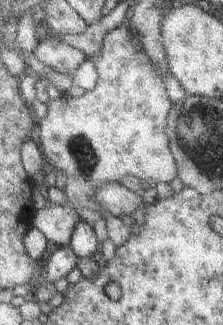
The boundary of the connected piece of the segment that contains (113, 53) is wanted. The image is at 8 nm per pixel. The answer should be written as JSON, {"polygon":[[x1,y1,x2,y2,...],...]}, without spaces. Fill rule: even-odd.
{"polygon":[[128,21,109,30,102,38,102,54,92,60,98,70,98,84,79,97,62,96,49,102,47,117,40,123,43,154,51,167,62,170,67,177,65,193,72,208,92,209,107,220,109,239,116,248,124,246,134,234,122,218,103,209,95,201,95,193,108,183,118,183,124,176,136,176,143,184,172,184,179,172,167,133,172,102,166,84,131,34]]}

